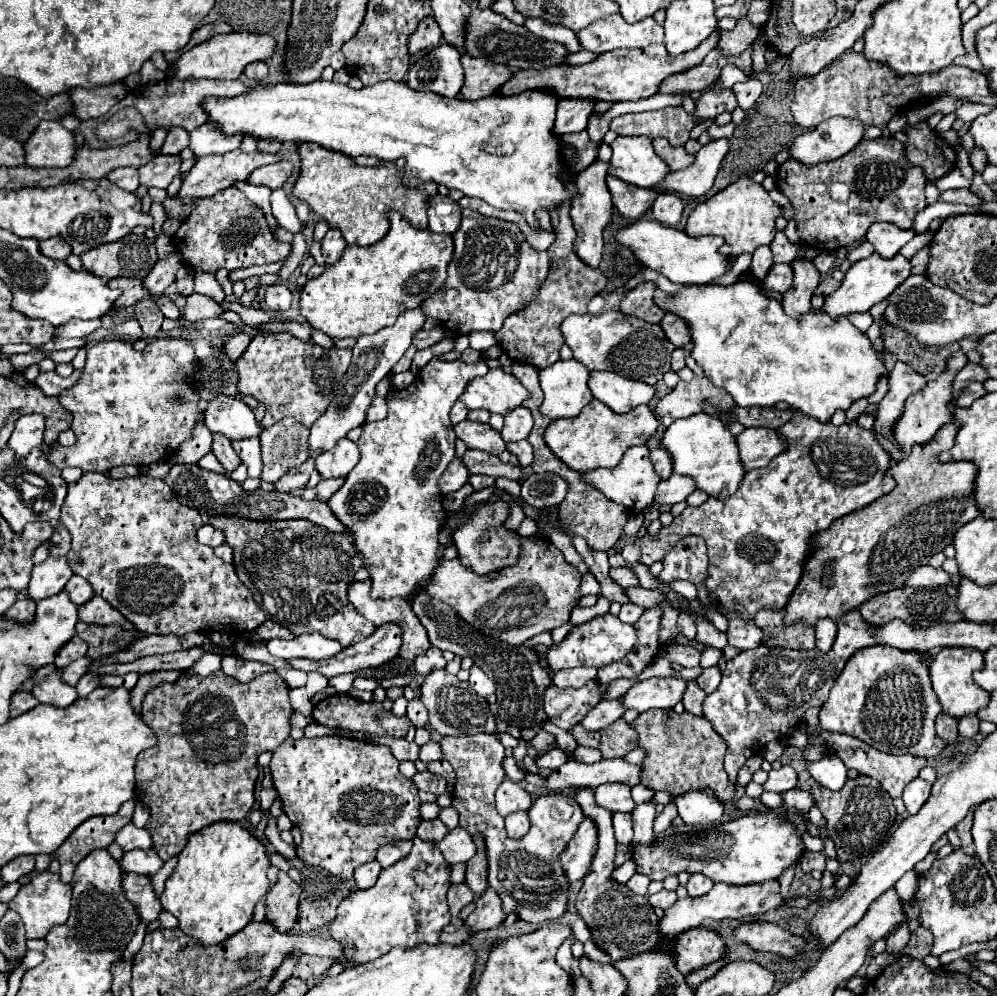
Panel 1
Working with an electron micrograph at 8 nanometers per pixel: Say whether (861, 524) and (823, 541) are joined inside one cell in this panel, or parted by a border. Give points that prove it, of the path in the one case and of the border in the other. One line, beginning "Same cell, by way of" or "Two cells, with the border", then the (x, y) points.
Same cell, by way of (832, 533)

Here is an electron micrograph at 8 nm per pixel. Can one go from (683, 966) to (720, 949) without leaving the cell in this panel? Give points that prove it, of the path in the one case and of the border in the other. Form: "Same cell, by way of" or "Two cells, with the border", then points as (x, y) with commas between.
Same cell, by way of (698, 950)

